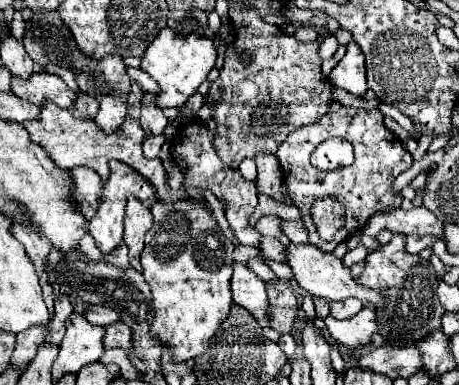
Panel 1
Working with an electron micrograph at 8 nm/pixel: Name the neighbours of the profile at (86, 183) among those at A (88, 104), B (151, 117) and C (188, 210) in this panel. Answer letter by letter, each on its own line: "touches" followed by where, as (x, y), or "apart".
A: apart
B: apart
C: apart

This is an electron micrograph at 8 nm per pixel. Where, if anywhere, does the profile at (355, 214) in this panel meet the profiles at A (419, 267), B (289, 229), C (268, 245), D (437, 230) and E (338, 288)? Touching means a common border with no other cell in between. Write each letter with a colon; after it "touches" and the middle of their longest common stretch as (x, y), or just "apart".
A: apart
B: touches (306, 230)
C: apart
D: touches (369, 217)
E: touches (319, 249)

